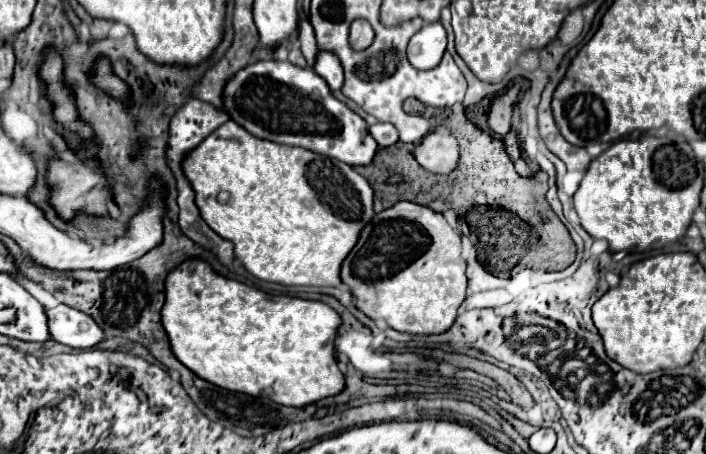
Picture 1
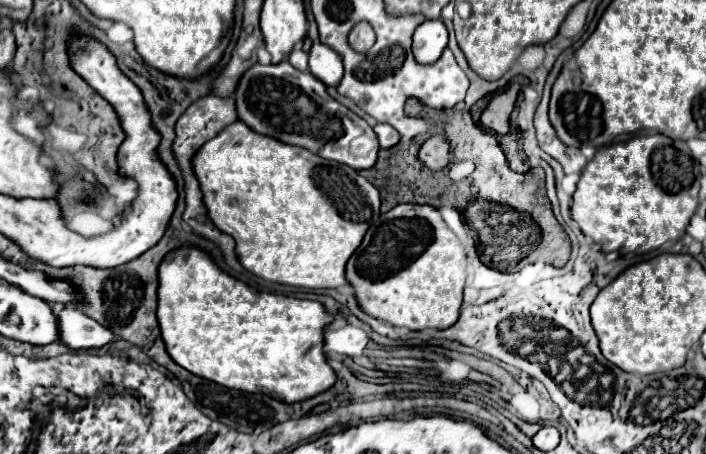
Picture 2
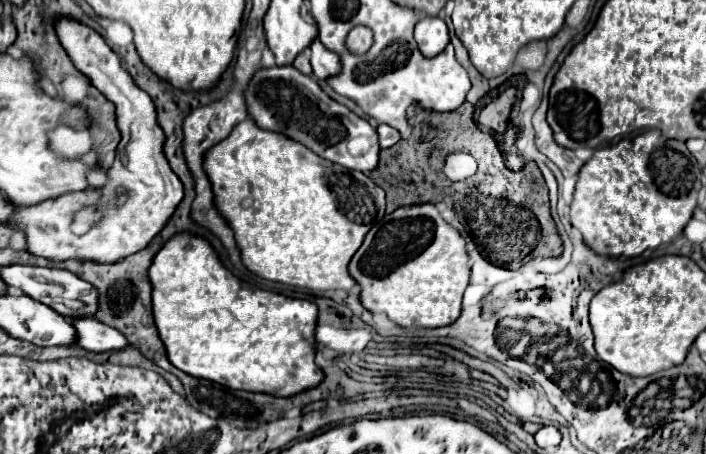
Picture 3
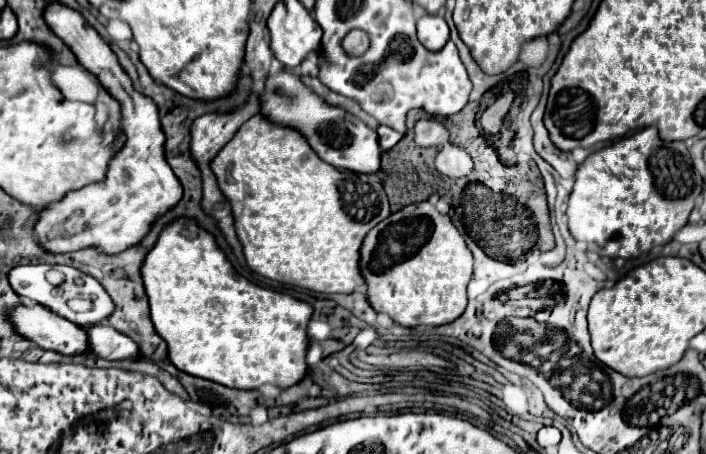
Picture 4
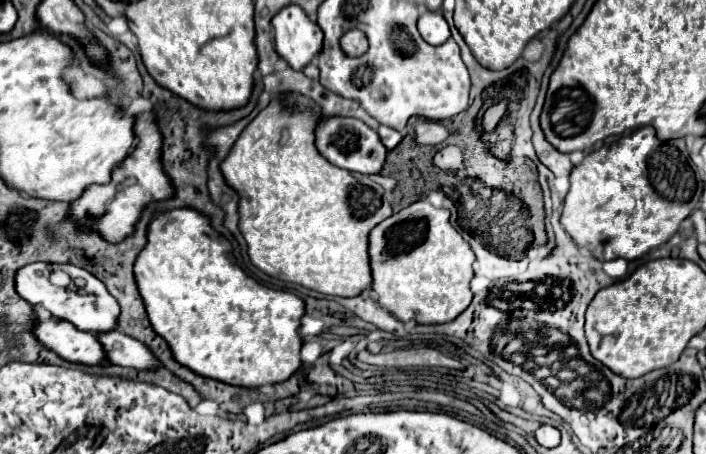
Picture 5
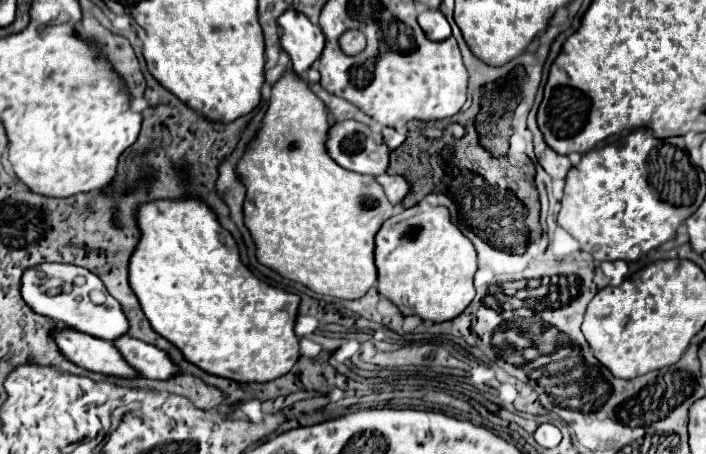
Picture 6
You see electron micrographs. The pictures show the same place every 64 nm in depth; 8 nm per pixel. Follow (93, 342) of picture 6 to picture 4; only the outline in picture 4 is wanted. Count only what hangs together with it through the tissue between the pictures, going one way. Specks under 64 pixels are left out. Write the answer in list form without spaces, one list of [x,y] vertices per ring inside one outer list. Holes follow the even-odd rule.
[[[22,304],[10,312],[10,320],[24,338],[44,350],[54,350],[62,356],[90,354],[86,330],[42,306]]]

